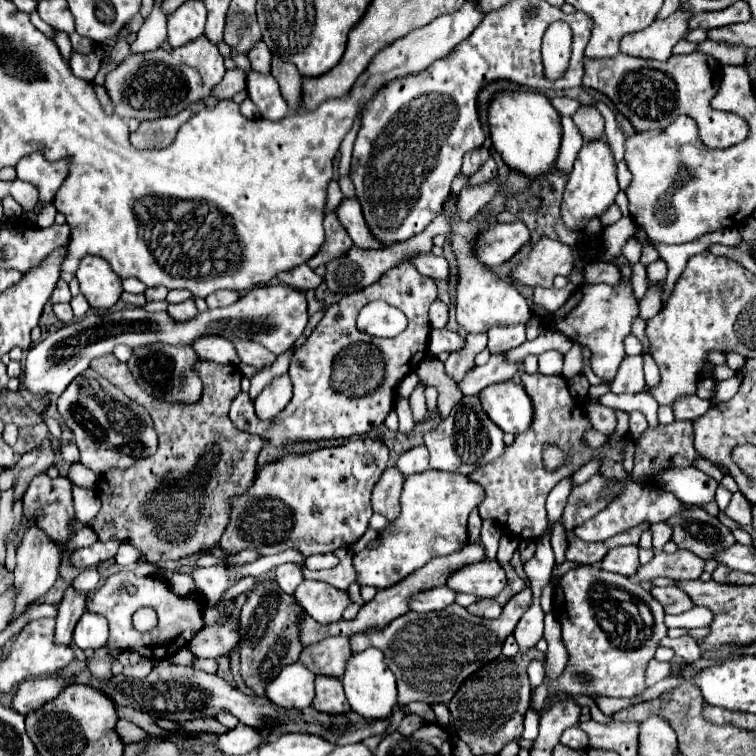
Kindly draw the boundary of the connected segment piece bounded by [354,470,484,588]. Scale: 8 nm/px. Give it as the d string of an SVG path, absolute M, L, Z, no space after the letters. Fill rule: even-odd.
M426 470L416 476L408 476L402 489L402 514L390 528L380 532L380 546L374 550L362 550L354 554L354 566L360 586L388 588L410 572L418 570L436 556L452 554L468 544L466 520L468 514L484 500L484 488L470 482L466 476L452 472Z

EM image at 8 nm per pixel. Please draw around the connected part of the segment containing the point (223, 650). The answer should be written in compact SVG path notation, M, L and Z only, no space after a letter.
M230 616L224 624L204 627L187 648L197 657L215 659L220 655L228 655L239 641L238 620Z

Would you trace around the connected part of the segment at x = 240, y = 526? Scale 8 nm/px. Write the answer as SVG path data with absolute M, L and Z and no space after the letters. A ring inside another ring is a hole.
M360 438L356 442L348 442L338 448L320 448L310 454L288 454L282 460L264 466L258 472L252 488L232 502L234 508L230 524L220 540L222 550L234 554L244 548L254 548L262 556L268 556L278 554L286 548L294 548L306 556L312 556L336 552L338 548L360 540L362 534L368 530L368 522L372 518L370 494L374 484L386 470L386 462L388 462L388 448L384 442Z

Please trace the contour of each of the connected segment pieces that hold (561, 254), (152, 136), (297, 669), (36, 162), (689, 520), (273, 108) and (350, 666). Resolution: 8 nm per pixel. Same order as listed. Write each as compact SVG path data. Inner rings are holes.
M543 237L535 244L529 255L520 260L512 270L510 278L522 286L552 288L556 274L568 276L573 269L570 247L559 241Z
M184 110L176 116L166 116L166 118L160 118L160 120L146 120L146 122L140 122L138 130L130 134L130 144L138 150L146 150L146 148L166 148L178 128L192 116L190 110Z
M300 662L284 668L266 688L266 698L282 708L306 708L314 698L314 678Z
M40 152L28 154L16 164L18 178L36 184L36 188L40 188L42 200L52 200L56 196L58 188L68 176L68 168L70 168L68 160L48 162L46 156L40 156Z
M684 506L680 516L672 516L672 520L666 520L666 524L672 526L670 540L678 548L690 550L704 560L706 556L712 556L736 542L732 532L718 518L708 516L696 506Z
M250 72L248 76L248 96L260 110L260 116L266 120L282 120L288 114L288 104L280 94L280 88L274 76Z
M368 648L350 656L346 664L346 672L340 678L344 684L346 698L354 712L364 718L388 718L392 714L392 706L396 704L396 678L392 670L384 664L384 656L376 648Z

